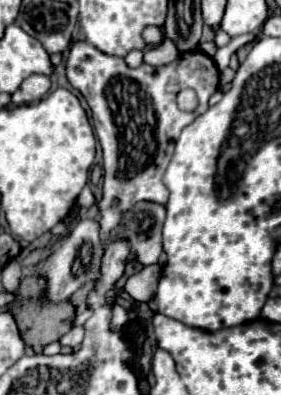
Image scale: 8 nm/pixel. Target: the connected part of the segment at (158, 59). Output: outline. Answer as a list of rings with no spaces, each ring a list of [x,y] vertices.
[[[163,39],[157,47],[149,47],[143,51],[143,63],[147,65],[167,65],[179,57],[179,51],[171,39]]]

